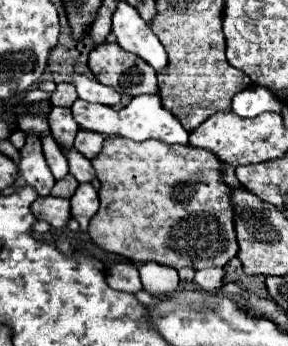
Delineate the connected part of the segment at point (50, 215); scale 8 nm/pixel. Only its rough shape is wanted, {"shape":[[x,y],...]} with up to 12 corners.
{"shape":[[39,197],[31,211],[61,229],[71,219],[69,199]]}

